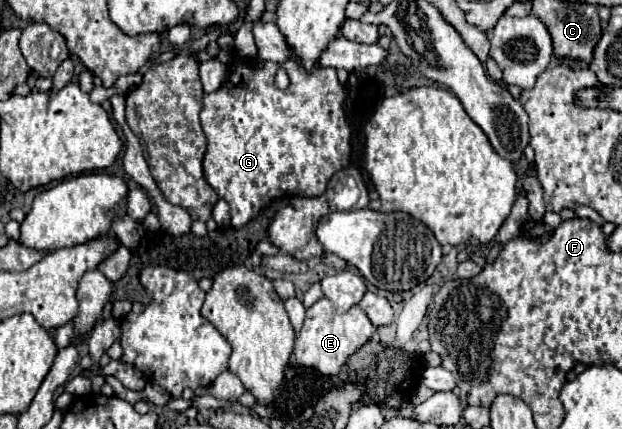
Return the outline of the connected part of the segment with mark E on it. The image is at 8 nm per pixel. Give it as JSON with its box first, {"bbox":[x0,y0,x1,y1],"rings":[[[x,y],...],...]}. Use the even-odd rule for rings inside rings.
{"bbox":[294,298,376,376],"rings":[[[320,298],[306,310],[304,326],[296,336],[294,358],[300,366],[316,368],[326,376],[338,376],[346,360],[372,338],[374,330],[376,326],[368,320],[368,316],[358,306],[350,308],[346,314],[336,314],[332,302],[328,298]]]}

